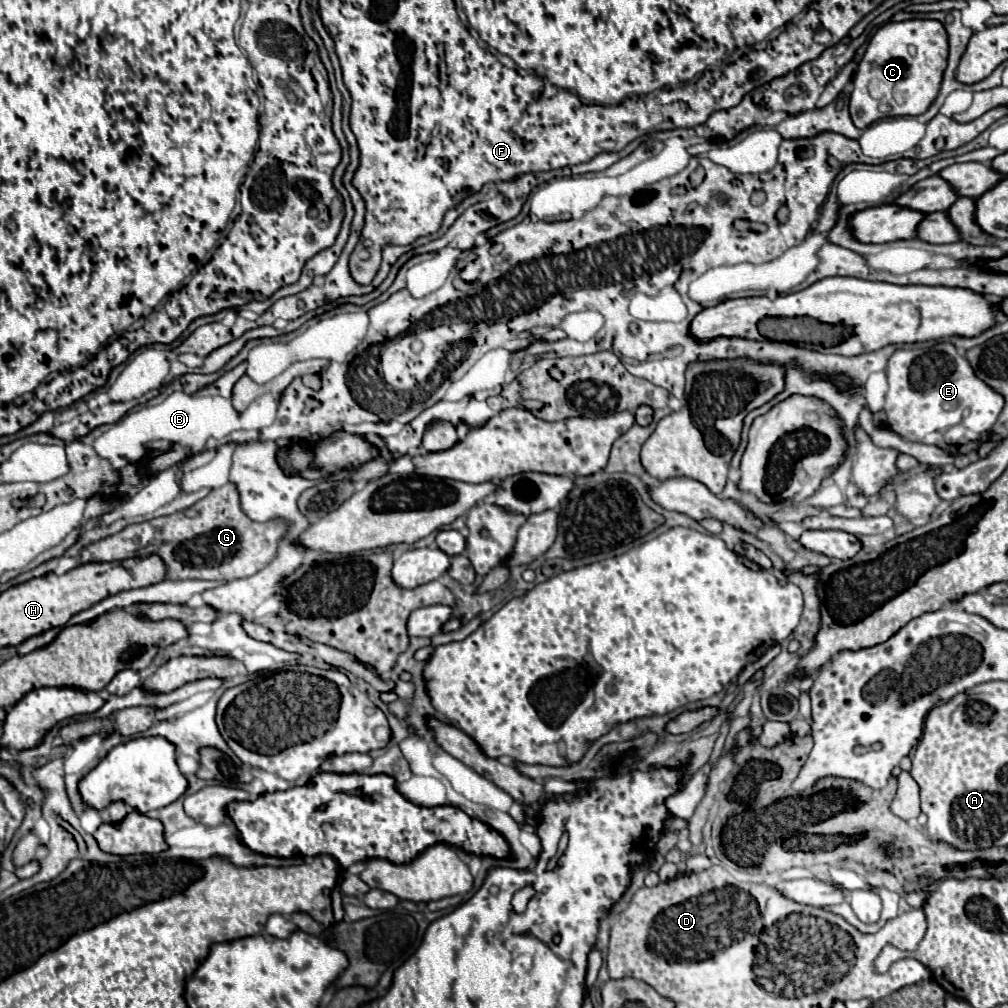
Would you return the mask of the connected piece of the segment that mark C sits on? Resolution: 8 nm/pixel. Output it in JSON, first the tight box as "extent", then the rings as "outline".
{"extent":[850,19,948,129],"outline":[[[912,19],[886,23],[870,39],[864,57],[854,73],[850,93],[850,117],[858,129],[886,117],[922,115],[940,91],[948,57],[948,35],[940,21]]]}

